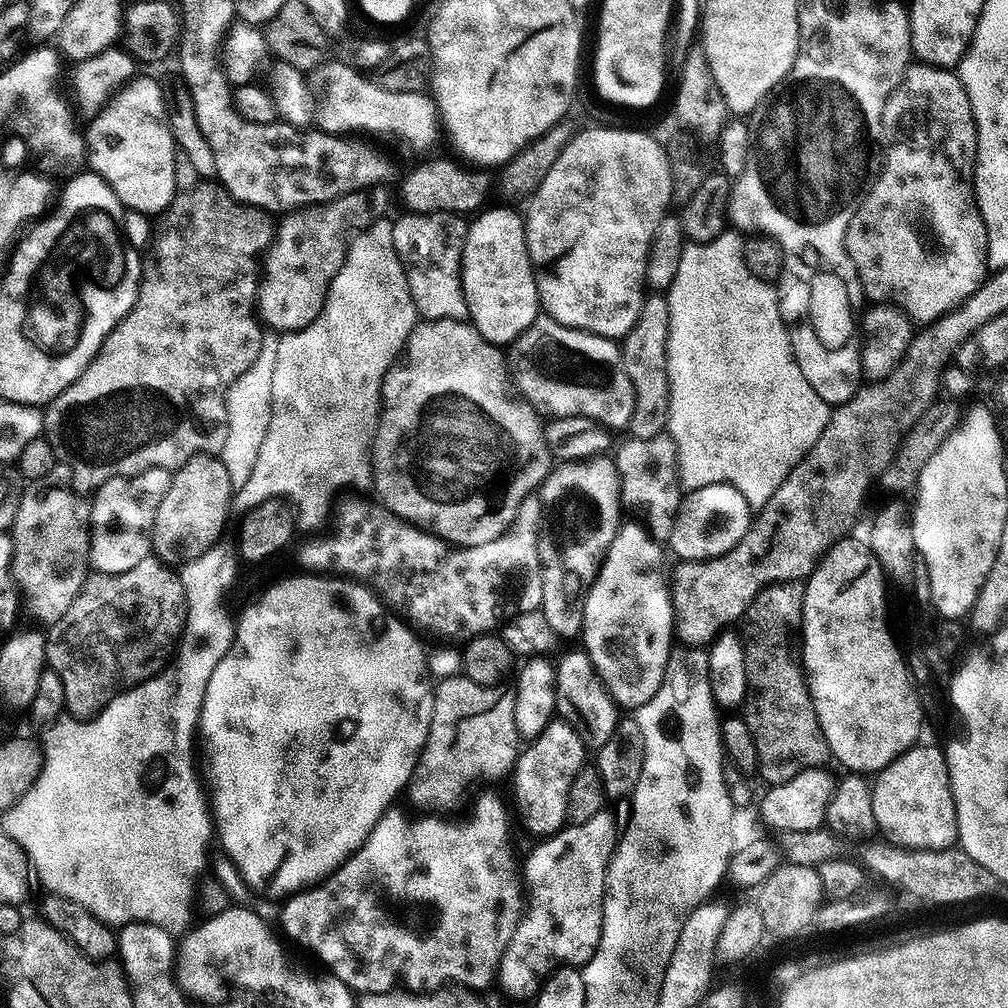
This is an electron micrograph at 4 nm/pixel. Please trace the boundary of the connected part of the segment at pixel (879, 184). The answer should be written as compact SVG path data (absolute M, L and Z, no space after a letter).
M913 62L904 71L902 82L898 82L890 98L886 98L882 122L882 136L886 141L884 169L880 177L878 172L870 190L865 191L856 204L844 245L869 301L894 304L917 325L933 324L939 316L953 312L962 301L970 298L986 279L988 235L980 211L976 209L974 188L970 183L974 172L970 153L976 143L972 107L955 71Z

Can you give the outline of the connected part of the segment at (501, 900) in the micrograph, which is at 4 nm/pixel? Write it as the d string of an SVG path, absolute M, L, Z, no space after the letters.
M484 792L473 802L472 813L465 820L443 820L440 814L420 814L417 820L411 820L398 809L396 806L389 808L374 830L370 830L364 845L338 865L331 876L299 892L293 892L283 901L284 909L280 912L280 924L285 932L283 935L309 948L328 967L325 969L331 975L356 994L391 992L397 986L412 994L427 994L445 986L459 986L464 990L484 988L491 980L493 983L497 979L500 959L522 915L522 876L518 871L518 860L512 857L512 848L508 845L508 808L498 793Z

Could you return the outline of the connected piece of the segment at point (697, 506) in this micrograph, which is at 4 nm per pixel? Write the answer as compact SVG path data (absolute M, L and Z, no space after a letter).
M711 484L691 489L681 499L680 509L674 522L670 547L684 562L712 560L729 552L745 534L754 519L753 509L748 507L746 498L729 484Z

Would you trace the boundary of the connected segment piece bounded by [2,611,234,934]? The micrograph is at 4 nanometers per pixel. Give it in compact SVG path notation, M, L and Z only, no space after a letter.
M224 611L221 616L187 616L184 618L184 627L182 629L182 635L178 641L178 647L174 652L174 659L165 667L163 670L156 673L156 675L151 676L149 680L144 681L139 688L129 688L127 692L121 692L119 696L115 696L108 705L103 708L100 712L97 712L95 716L91 718L61 718L45 727L44 732L44 744L42 743L42 763L40 766L40 773L36 775L36 781L32 783L30 787L26 790L26 794L21 796L17 800L13 808L8 809L7 812L3 813L2 820L2 831L7 834L7 836L14 841L15 844L24 852L27 856L28 862L33 873L36 872L40 875L40 880L42 883L48 887L47 891L54 896L61 896L62 898L70 898L74 902L78 902L82 906L86 906L86 910L90 910L90 914L94 914L102 922L113 926L123 926L130 923L138 924L153 924L158 926L162 930L171 932L173 934L184 934L193 927L194 919L192 920L192 912L194 913L194 901L196 898L196 885L201 879L202 873L200 871L205 871L206 868L206 857L209 855L208 852L208 839L211 841L214 836L214 821L210 815L210 804L206 799L205 789L202 787L202 780L196 777L196 760L198 764L198 752L196 752L192 747L197 747L198 744L198 725L200 723L200 714L194 714L194 704L184 704L184 688L206 688L210 682L210 674L214 674L214 670L218 666L218 662L222 662L222 658L228 651L233 647L234 644L234 622L229 616L227 611Z

